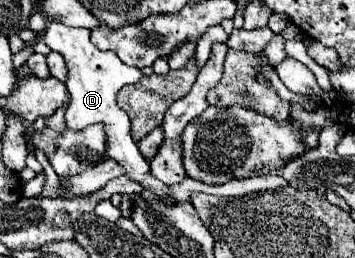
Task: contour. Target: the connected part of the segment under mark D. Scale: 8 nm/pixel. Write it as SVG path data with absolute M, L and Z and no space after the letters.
M49 22L43 40L51 50L59 52L67 64L65 86L71 94L71 102L65 112L67 128L83 130L89 124L103 124L103 130L107 136L105 158L111 158L117 164L121 164L125 168L125 176L129 180L139 182L143 186L143 190L151 190L153 194L157 194L163 204L169 204L169 206L175 204L175 200L169 194L169 188L151 176L149 162L141 156L137 144L133 142L133 138L129 134L129 116L117 106L117 100L115 100L117 90L121 90L121 86L125 86L129 82L137 82L143 76L141 70L123 64L113 52L97 50L97 46L93 46L93 42L89 40L89 30L85 30L85 28L69 28L69 26L61 26L59 22Z

